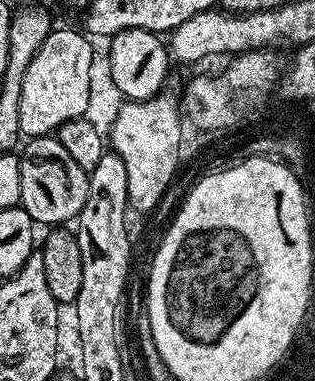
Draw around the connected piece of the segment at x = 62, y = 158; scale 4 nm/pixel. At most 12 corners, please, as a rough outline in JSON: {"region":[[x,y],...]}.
{"region":[[58,137],[22,147],[19,205],[43,228],[74,223],[88,171]]}

